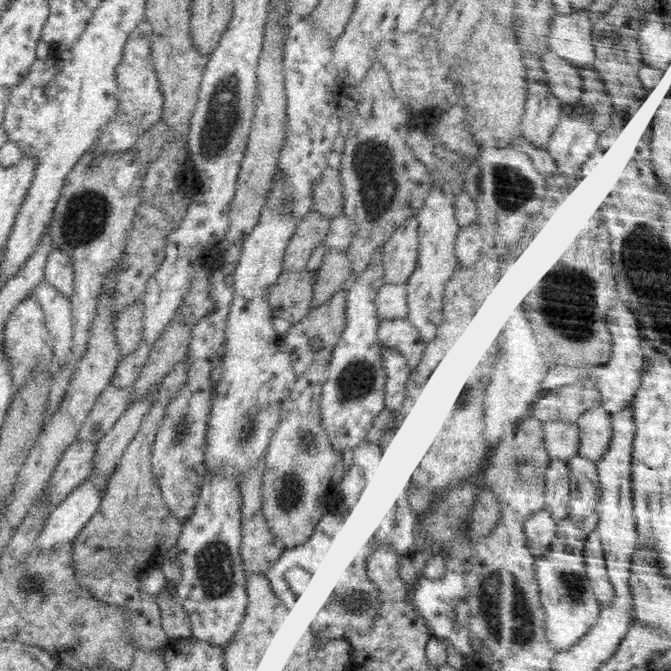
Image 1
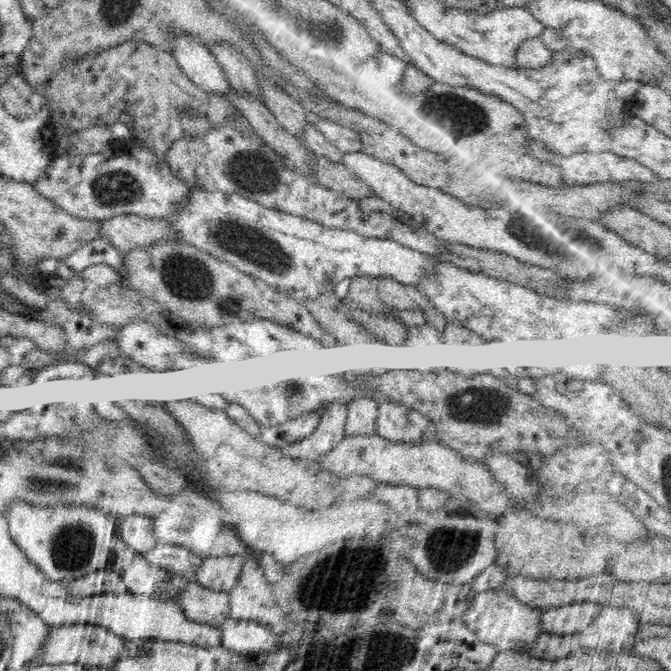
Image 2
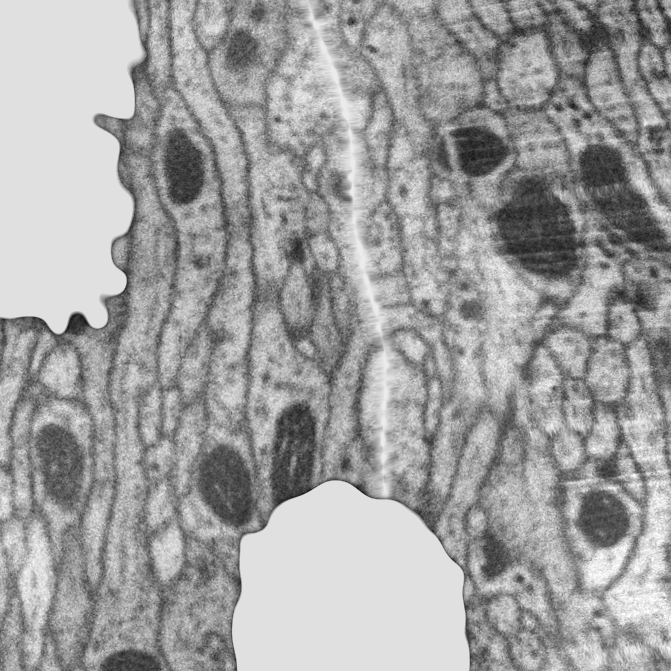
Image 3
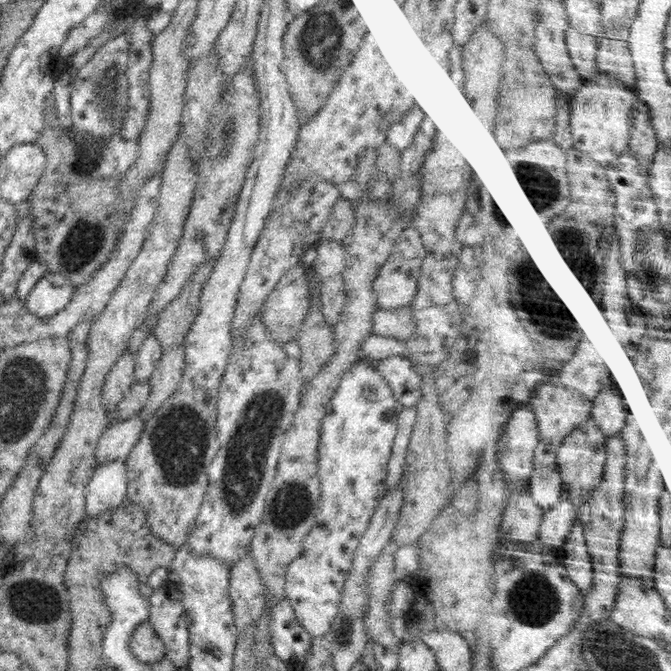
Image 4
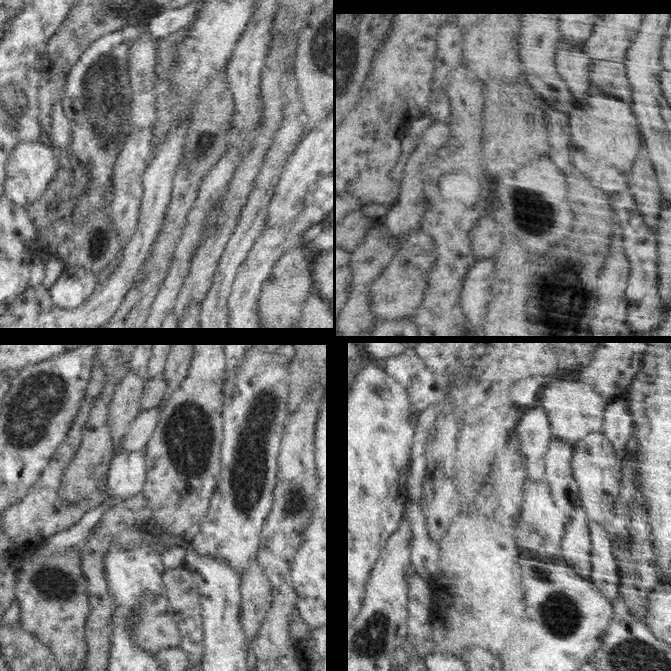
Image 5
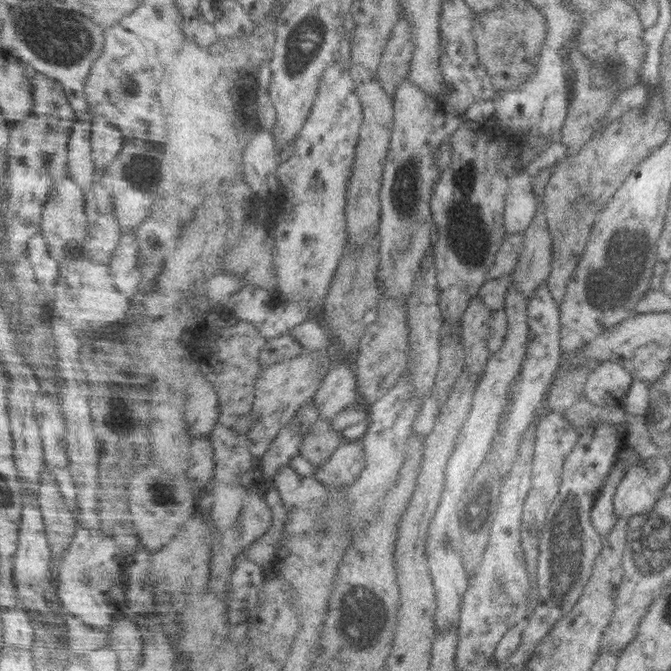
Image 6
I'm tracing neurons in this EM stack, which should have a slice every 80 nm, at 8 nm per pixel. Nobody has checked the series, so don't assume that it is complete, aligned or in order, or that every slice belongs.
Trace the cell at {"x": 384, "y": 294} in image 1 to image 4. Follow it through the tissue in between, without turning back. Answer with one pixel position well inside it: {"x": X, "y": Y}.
{"x": 399, "y": 324}

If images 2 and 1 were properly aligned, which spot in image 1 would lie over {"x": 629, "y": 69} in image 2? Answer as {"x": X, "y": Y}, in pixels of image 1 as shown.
{"x": 26, "y": 59}

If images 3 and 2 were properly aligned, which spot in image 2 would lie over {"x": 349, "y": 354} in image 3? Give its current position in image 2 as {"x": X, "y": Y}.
{"x": 324, "y": 334}

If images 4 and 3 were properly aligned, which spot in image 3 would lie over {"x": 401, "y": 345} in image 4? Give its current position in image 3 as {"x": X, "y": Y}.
{"x": 405, "y": 313}

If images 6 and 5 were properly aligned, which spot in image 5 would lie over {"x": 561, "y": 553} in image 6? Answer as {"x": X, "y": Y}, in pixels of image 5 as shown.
{"x": 109, "y": 106}

